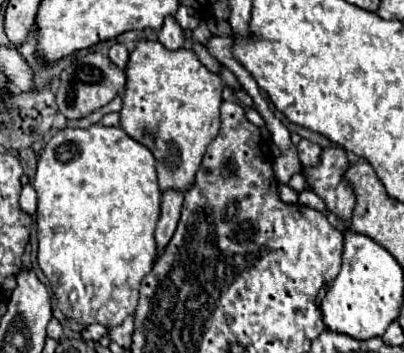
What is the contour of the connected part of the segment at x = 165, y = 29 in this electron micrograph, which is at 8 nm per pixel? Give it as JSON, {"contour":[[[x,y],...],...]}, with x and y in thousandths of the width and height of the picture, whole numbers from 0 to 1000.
{"contour":[[[411,45],[401,79],[391,85],[391,113],[416,136],[416,142],[441,142],[460,119],[460,91],[446,79],[431,45]]]}

